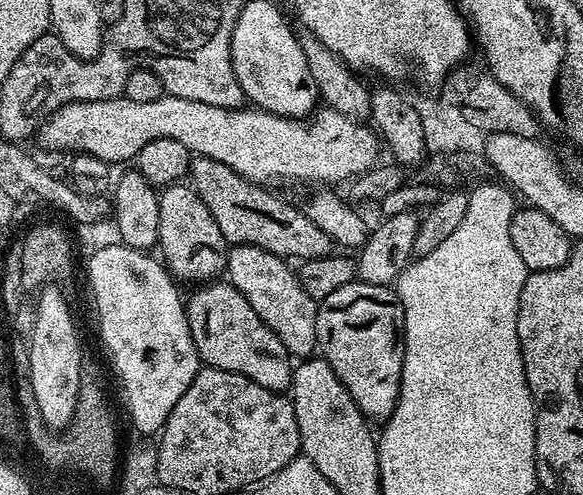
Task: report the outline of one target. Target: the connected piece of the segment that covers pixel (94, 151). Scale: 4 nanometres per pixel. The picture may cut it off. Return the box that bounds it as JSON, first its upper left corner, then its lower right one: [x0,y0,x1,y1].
[37,94,381,184]

